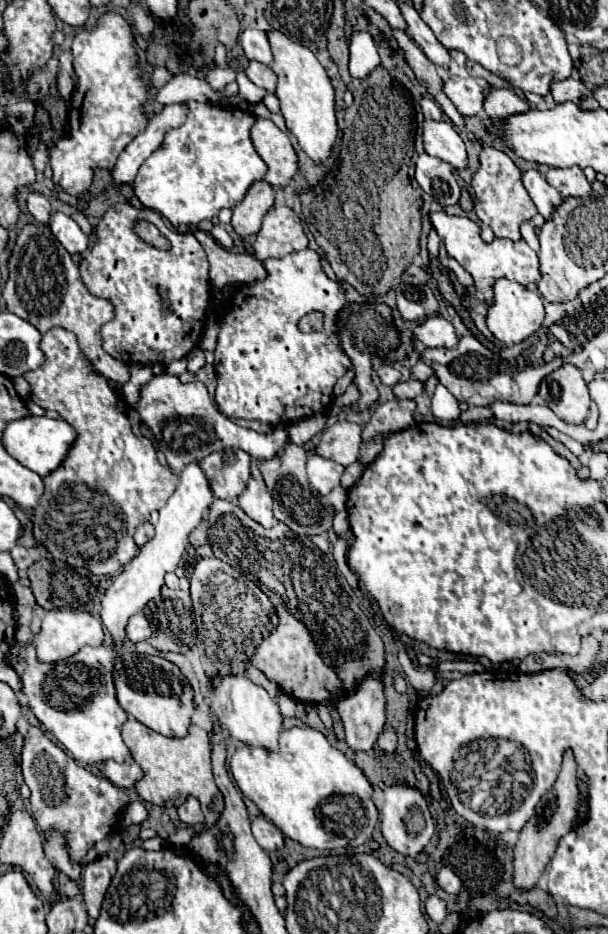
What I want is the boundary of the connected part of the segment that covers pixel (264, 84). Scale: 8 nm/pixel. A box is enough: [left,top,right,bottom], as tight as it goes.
[246,62,276,92]

